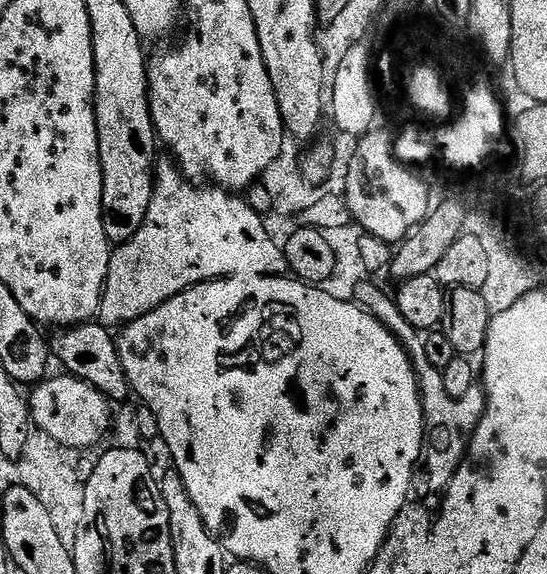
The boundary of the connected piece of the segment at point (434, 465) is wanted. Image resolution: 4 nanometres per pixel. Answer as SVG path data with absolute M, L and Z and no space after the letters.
M365 280L360 283L358 287L354 290L353 301L357 302L359 306L362 307L363 310L367 310L368 313L371 314L376 320L380 320L380 324L384 324L384 328L388 328L388 332L392 332L392 336L396 336L396 340L401 344L403 348L406 350L406 355L410 357L410 362L414 366L414 371L416 372L416 376L418 377L418 390L422 393L422 415L424 416L424 420L426 421L426 440L424 443L424 466L426 462L426 474L430 477L430 486L434 490L439 490L439 492L445 492L450 489L450 482L453 481L454 477L456 476L458 469L461 468L462 463L466 460L466 455L470 449L470 442L474 438L474 433L478 430L478 425L480 424L482 417L486 412L486 391L483 389L481 385L475 384L472 388L472 392L468 392L468 396L464 396L463 398L453 398L452 396L448 396L447 390L444 388L444 380L442 379L442 371L437 370L429 363L428 360L428 353L426 353L426 343L424 341L423 335L418 331L416 328L412 328L412 324L408 324L408 320L404 320L404 316L400 313L400 308L398 307L398 300L397 297L391 296L390 298L388 295L385 294L384 291L381 290L380 287L377 286L377 281L374 280Z

